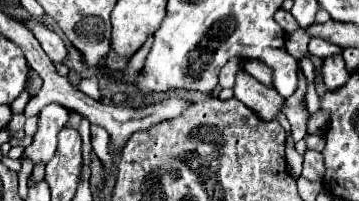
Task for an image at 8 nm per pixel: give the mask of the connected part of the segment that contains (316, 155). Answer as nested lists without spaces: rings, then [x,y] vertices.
[[[305,150],[303,154],[305,162],[303,162],[303,178],[307,180],[317,180],[321,182],[323,180],[323,174],[325,174],[325,166],[323,166],[323,154],[321,152],[315,152],[315,150]]]

